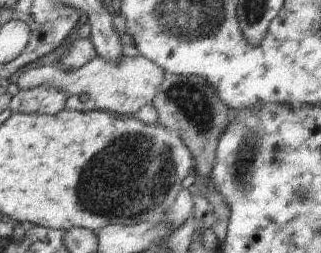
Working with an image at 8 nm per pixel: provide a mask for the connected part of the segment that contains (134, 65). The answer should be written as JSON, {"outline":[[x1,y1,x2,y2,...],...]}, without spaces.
{"outline":[[139,53,134,57,122,56,117,62,108,61,97,55,77,70,66,70,56,63,28,69,19,75,16,84,21,90,46,84,62,90,68,96,85,93,94,100,98,110,109,113,114,111,119,115,134,115,144,105,152,103,166,77,167,74,161,67]]}

